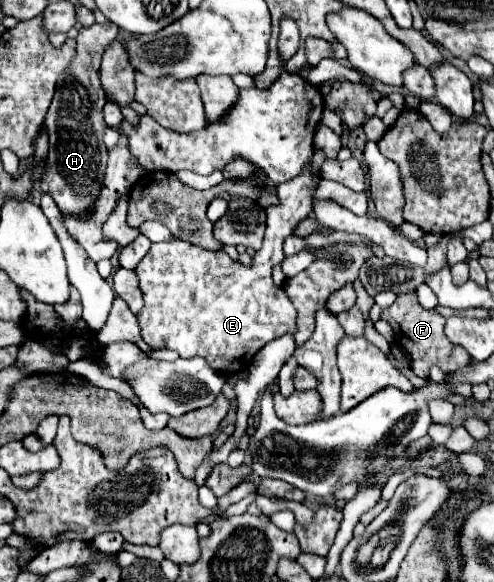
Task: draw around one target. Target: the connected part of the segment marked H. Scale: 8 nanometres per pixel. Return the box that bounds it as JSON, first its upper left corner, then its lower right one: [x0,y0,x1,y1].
[42,24,118,216]

